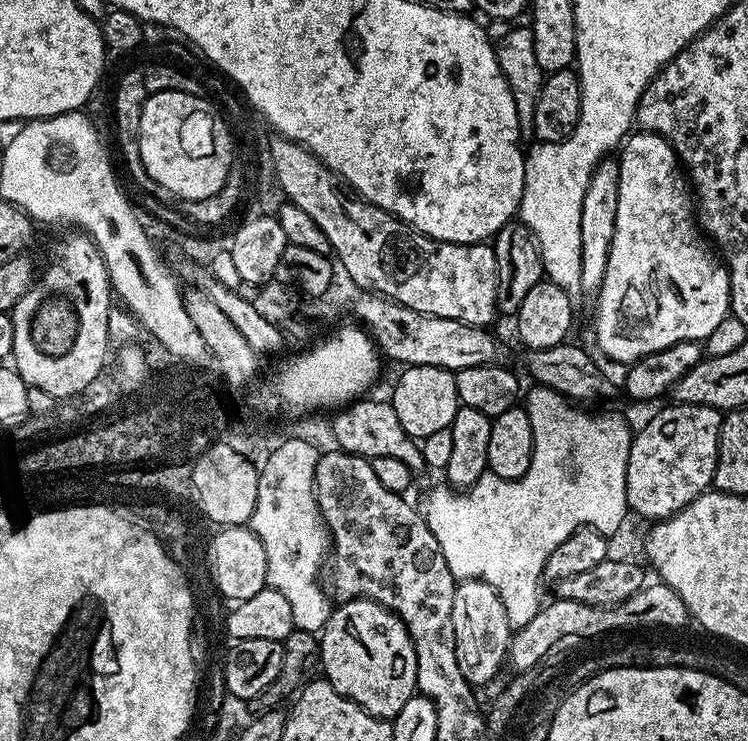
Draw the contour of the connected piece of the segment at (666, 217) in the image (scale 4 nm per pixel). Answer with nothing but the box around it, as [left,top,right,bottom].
[594,130,732,366]

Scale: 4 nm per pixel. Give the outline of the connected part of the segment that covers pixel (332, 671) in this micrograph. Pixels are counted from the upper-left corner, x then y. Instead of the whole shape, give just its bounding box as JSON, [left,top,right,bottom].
[318,600,417,721]

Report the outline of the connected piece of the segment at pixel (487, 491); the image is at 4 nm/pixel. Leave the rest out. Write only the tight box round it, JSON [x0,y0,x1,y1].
[422,386,634,630]

